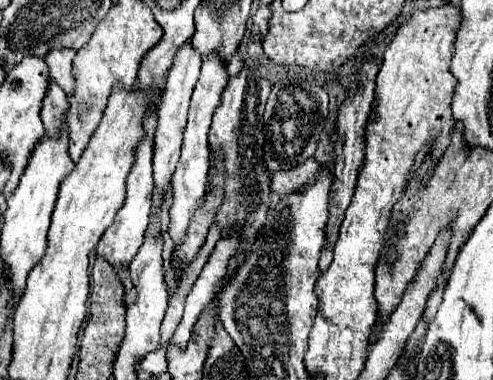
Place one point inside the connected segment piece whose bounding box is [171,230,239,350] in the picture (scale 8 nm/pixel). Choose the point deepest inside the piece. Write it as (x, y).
(207, 285)

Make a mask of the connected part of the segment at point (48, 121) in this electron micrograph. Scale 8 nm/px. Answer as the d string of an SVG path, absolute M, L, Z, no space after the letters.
M51 82L47 96L43 100L43 108L41 108L41 118L43 118L43 124L45 124L47 136L51 136L51 138L59 136L61 128L65 126L67 110L69 110L69 102L67 102L65 92L57 84Z

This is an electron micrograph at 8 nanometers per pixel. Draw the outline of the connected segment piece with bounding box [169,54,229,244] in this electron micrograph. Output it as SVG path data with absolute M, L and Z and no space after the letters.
M207 54L207 58L203 58L199 80L197 80L197 84L193 88L191 106L189 106L189 122L187 122L187 128L185 128L185 134L183 134L181 158L179 158L177 170L173 174L173 206L169 210L169 216L171 216L169 234L173 238L173 244L183 242L187 226L189 226L195 210L203 202L205 192L207 192L207 172L209 172L207 132L211 128L213 112L221 102L221 94L223 94L223 88L227 86L227 82L229 82L227 62L223 62L223 58L219 58L219 54Z

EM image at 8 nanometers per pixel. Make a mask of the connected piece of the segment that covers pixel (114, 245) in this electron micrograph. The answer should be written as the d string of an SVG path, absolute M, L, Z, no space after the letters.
M153 112L151 116L145 118L145 138L143 142L137 146L137 158L135 158L135 166L127 178L127 198L121 206L121 210L115 216L115 222L107 228L107 232L101 236L95 252L97 256L101 256L103 260L107 260L113 270L117 272L119 282L125 288L133 288L131 284L131 276L129 276L129 264L135 258L135 254L139 252L139 246L143 244L145 238L145 230L149 224L149 208L151 208L151 194L153 194L153 168L151 168L151 158L153 158L153 134L155 134L155 126L157 126L157 114Z

